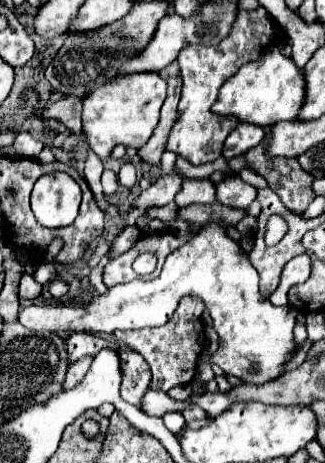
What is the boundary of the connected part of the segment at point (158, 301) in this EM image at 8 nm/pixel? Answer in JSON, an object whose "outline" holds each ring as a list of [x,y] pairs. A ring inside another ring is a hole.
{"outline":[[[212,223],[204,225],[204,229],[192,237],[186,245],[176,249],[168,255],[162,273],[152,281],[134,279],[130,283],[116,285],[108,289],[104,295],[94,295],[86,305],[30,305],[20,311],[18,319],[26,329],[42,331],[42,333],[54,333],[64,337],[66,333],[112,333],[116,329],[144,329],[144,327],[160,327],[164,325],[172,313],[176,311],[178,301],[182,295],[200,295],[206,303],[206,309],[214,321],[214,329],[220,337],[220,347],[214,355],[208,357],[210,365],[218,365],[226,375],[238,377],[246,385],[264,385],[268,381],[278,379],[284,375],[284,365],[294,357],[298,345],[294,341],[294,323],[296,323],[296,309],[286,307],[274,307],[268,299],[264,299],[258,291],[258,273],[250,265],[250,259],[242,253],[240,245],[226,235],[226,229]]]}

